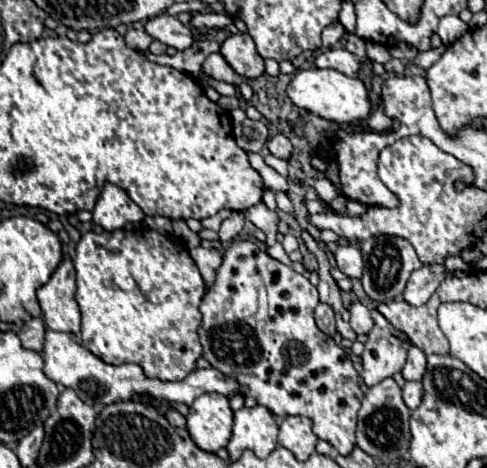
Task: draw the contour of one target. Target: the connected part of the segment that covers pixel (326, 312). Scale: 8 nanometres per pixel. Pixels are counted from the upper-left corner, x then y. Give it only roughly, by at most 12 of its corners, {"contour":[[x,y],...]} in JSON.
{"contour":[[318,304],[316,326],[334,336],[334,312],[328,304]]}

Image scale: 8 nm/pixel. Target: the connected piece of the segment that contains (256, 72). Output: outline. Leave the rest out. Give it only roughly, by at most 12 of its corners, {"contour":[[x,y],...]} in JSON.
{"contour":[[232,34],[220,52],[242,78],[264,76],[264,58],[248,34]]}

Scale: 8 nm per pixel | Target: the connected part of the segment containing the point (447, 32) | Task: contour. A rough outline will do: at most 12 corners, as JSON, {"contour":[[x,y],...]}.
{"contour":[[458,16],[440,20],[438,36],[450,46],[468,32]]}

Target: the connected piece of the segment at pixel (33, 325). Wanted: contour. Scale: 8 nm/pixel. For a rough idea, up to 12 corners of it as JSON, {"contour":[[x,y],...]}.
{"contour":[[32,318],[20,330],[24,348],[42,352],[44,322]]}

